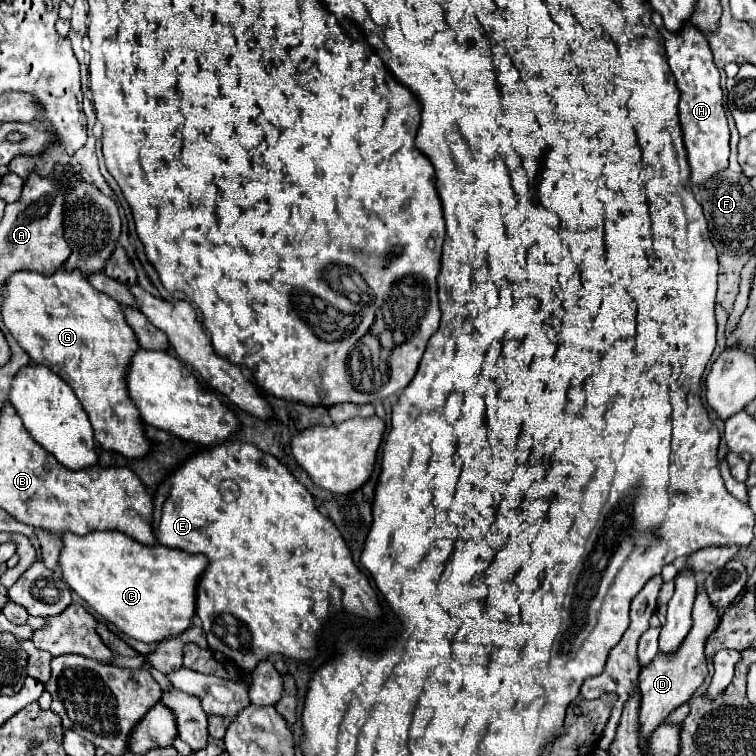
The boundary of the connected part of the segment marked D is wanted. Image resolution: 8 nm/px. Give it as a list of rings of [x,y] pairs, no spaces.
[[[702,582],[698,584],[698,596],[696,596],[694,610],[692,610],[692,622],[694,622],[692,630],[684,638],[682,646],[672,656],[658,654],[656,660],[652,664],[644,666],[638,676],[638,684],[640,684],[640,692],[642,692],[642,706],[640,706],[640,718],[638,718],[640,720],[640,748],[646,746],[646,740],[650,738],[650,734],[666,722],[670,712],[674,712],[678,706],[686,704],[692,698],[696,688],[708,676],[704,644],[706,644],[706,638],[718,626],[720,618],[718,618],[718,610],[710,604],[710,600],[706,596]]]

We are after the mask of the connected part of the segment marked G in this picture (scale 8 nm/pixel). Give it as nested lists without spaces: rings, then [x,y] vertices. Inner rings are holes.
[[[60,268],[52,276],[26,270],[12,274],[6,282],[2,306],[6,328],[16,338],[16,342],[28,352],[32,362],[48,366],[74,390],[92,422],[94,438],[100,448],[114,450],[126,458],[142,458],[144,454],[148,454],[150,442],[144,434],[142,416],[138,408],[134,408],[134,402],[126,392],[126,368],[130,366],[130,360],[134,358],[134,352],[140,348],[140,344],[136,340],[134,330],[128,326],[120,304],[104,292],[98,292],[82,272],[66,272],[64,268]]]

